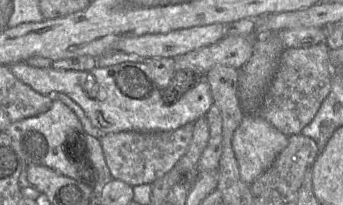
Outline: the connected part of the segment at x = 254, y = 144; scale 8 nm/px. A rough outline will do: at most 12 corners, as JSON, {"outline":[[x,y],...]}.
{"outline":[[244,115],[232,137],[241,180],[263,174],[288,136]]}

